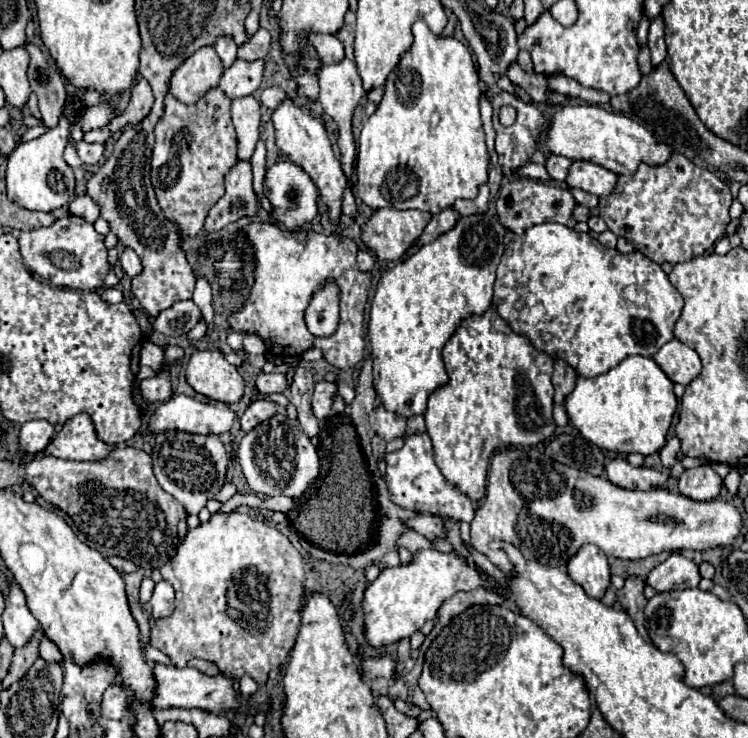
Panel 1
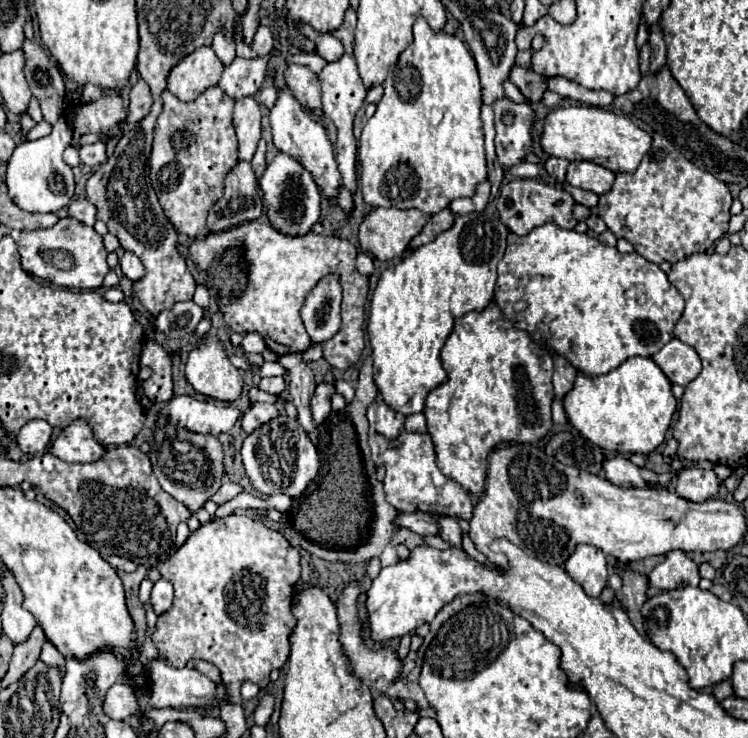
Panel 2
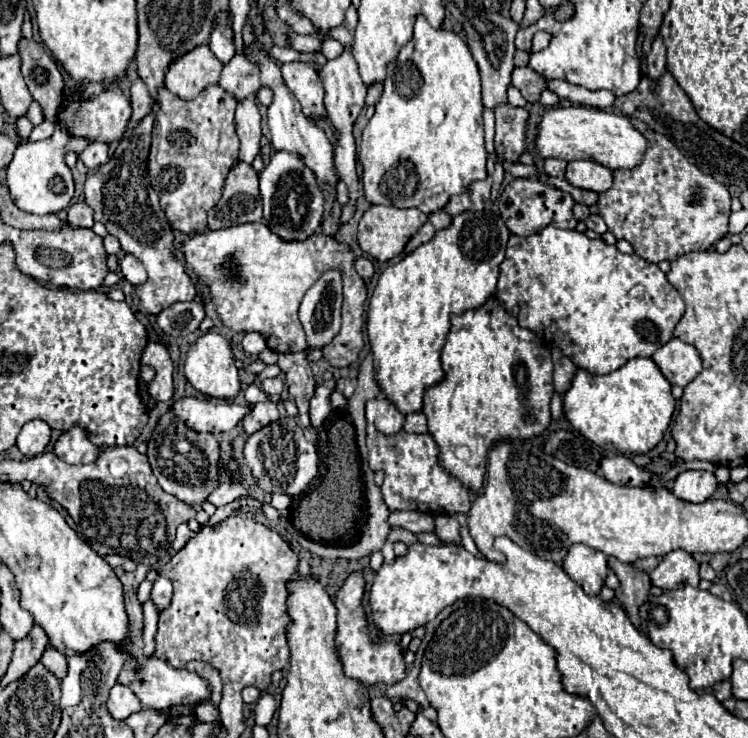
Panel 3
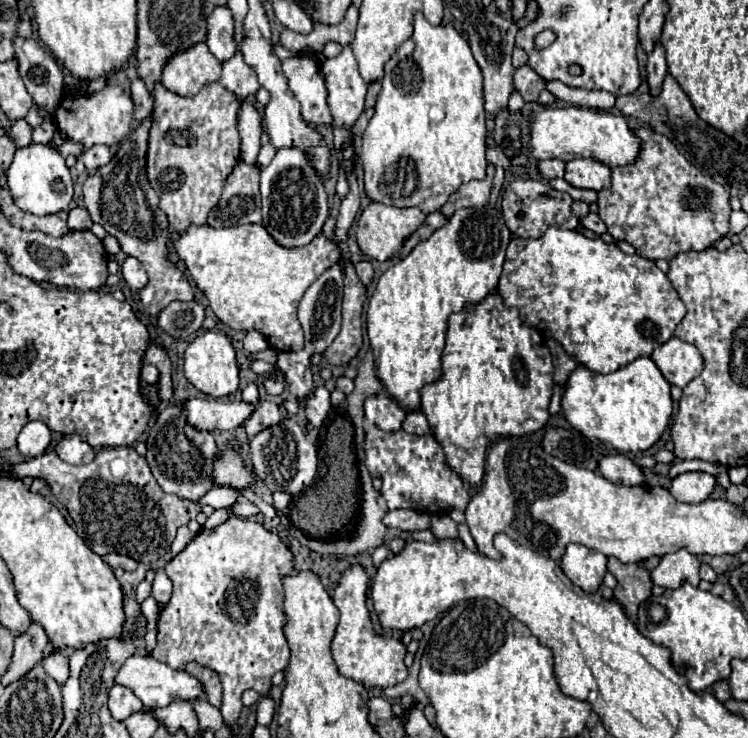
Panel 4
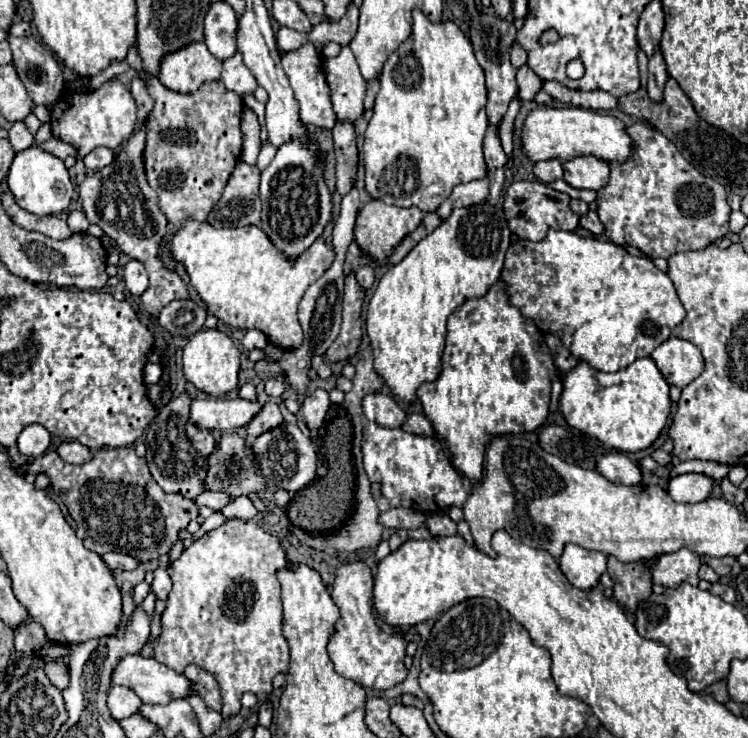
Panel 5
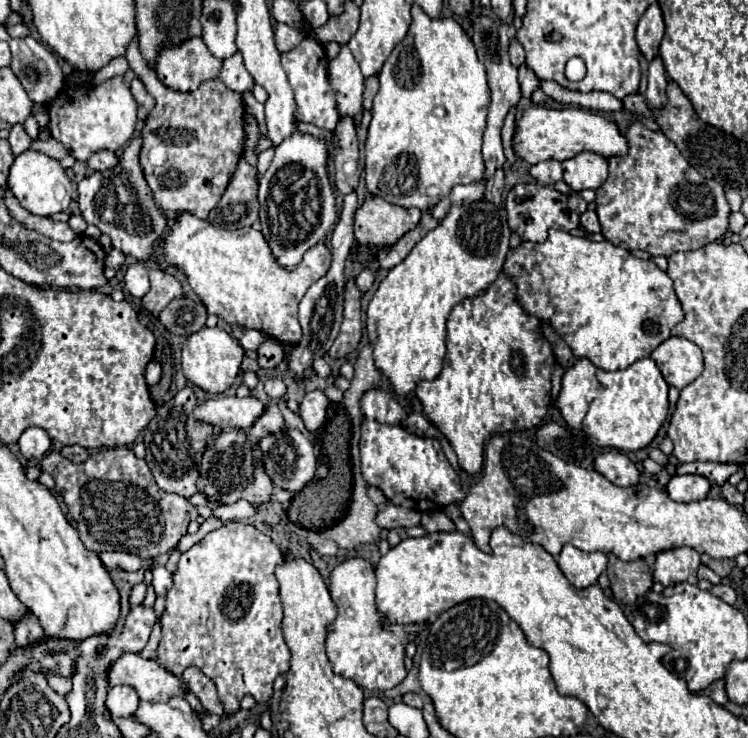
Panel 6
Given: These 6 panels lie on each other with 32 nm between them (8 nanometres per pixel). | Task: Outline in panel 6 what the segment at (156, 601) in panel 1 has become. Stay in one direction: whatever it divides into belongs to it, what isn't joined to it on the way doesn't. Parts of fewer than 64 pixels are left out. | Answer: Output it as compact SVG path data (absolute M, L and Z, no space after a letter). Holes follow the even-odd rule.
M156 566L156 568L152 570L152 574L154 574L154 580L152 580L154 592L156 592L158 596L166 596L168 590L172 588L172 574L170 574L164 566Z

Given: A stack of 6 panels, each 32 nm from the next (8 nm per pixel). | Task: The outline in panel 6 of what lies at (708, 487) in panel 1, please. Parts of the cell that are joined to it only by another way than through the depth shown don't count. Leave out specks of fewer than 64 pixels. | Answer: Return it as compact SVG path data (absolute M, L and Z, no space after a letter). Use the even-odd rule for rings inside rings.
M698 474L672 476L666 490L674 502L696 502L696 500L704 500L708 496L710 482L708 482L708 478L698 476Z

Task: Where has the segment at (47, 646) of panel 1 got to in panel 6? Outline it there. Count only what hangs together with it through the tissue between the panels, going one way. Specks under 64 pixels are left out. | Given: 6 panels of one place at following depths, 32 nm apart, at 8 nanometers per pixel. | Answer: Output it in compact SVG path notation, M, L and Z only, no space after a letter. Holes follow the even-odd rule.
M48 672L48 684L58 692L58 694L66 694L70 688L72 688L72 682L70 682L70 678L66 678L66 676L56 676L56 672Z

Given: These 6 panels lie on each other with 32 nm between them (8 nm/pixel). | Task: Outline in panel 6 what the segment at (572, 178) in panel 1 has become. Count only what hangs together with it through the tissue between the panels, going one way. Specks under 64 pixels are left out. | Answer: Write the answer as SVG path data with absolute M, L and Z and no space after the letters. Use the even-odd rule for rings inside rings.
M582 152L570 160L564 160L562 168L564 168L564 182L576 192L586 188L596 190L608 178L608 162L592 152Z

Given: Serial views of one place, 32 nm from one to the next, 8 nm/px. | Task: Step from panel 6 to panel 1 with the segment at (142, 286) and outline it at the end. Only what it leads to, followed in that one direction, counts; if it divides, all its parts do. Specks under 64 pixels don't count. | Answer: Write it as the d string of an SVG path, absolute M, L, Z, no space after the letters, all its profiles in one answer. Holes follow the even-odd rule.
M126 248L126 250L122 252L120 264L122 264L122 270L124 270L130 278L134 278L136 274L140 274L140 270L142 270L140 258L136 256L136 252L132 252L132 248Z

